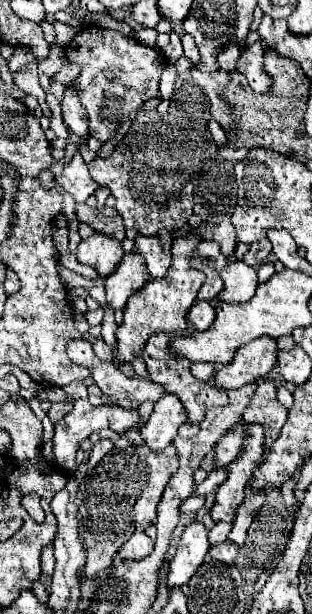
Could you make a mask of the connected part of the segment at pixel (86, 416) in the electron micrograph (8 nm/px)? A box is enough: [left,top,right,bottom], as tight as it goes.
[53,400,141,472]

